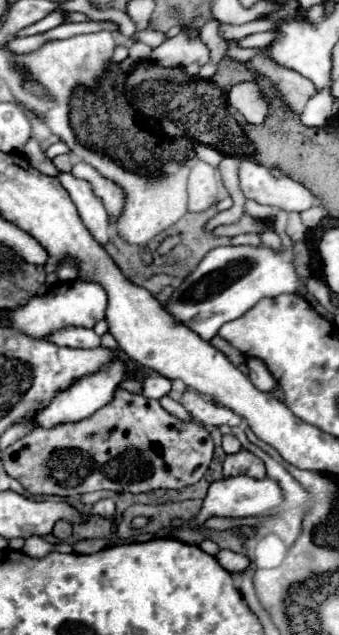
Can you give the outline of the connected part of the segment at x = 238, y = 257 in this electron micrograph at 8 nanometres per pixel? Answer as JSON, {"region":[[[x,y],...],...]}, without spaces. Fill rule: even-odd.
{"region":[[[265,244],[221,246],[207,252],[207,256],[197,264],[197,268],[181,280],[179,288],[173,290],[169,302],[163,304],[163,308],[177,322],[187,324],[189,330],[209,342],[225,322],[241,318],[259,300],[275,298],[279,294],[305,296],[289,250],[273,250]]]}

